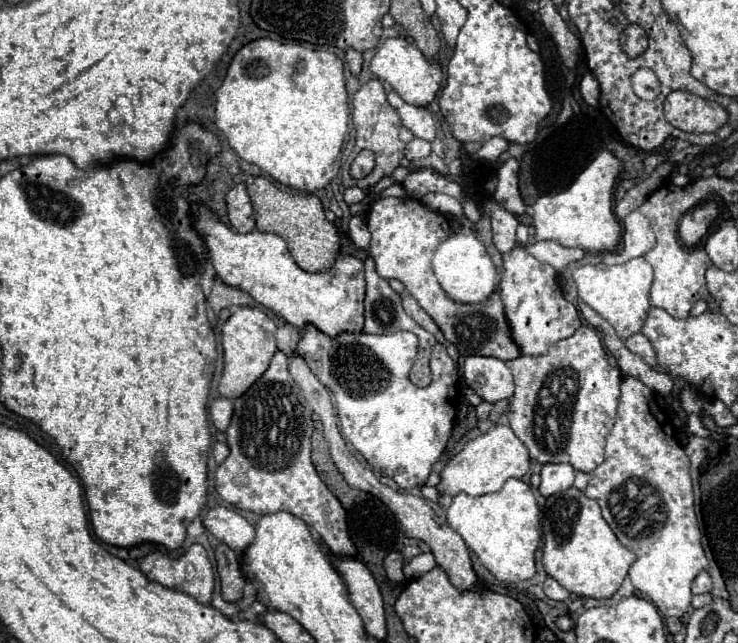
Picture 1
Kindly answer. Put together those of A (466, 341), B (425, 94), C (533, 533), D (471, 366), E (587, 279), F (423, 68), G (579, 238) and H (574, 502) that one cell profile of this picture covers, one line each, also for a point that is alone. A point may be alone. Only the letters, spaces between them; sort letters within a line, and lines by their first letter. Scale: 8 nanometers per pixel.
A
B F
C
D
E
G
H

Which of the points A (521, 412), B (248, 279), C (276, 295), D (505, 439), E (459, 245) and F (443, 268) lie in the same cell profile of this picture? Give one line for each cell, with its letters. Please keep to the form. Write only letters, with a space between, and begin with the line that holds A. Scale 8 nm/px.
A
B C
D
E F

